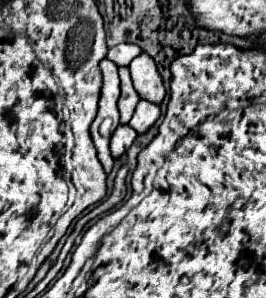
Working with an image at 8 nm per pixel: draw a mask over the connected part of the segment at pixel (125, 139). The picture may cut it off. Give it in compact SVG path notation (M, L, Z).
M119 125L117 131L111 135L111 155L119 159L135 141L137 133L129 125Z

